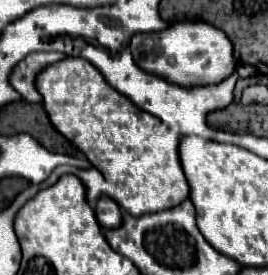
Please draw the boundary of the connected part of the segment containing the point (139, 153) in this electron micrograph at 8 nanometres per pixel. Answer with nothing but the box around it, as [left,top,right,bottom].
[35,58,189,216]

